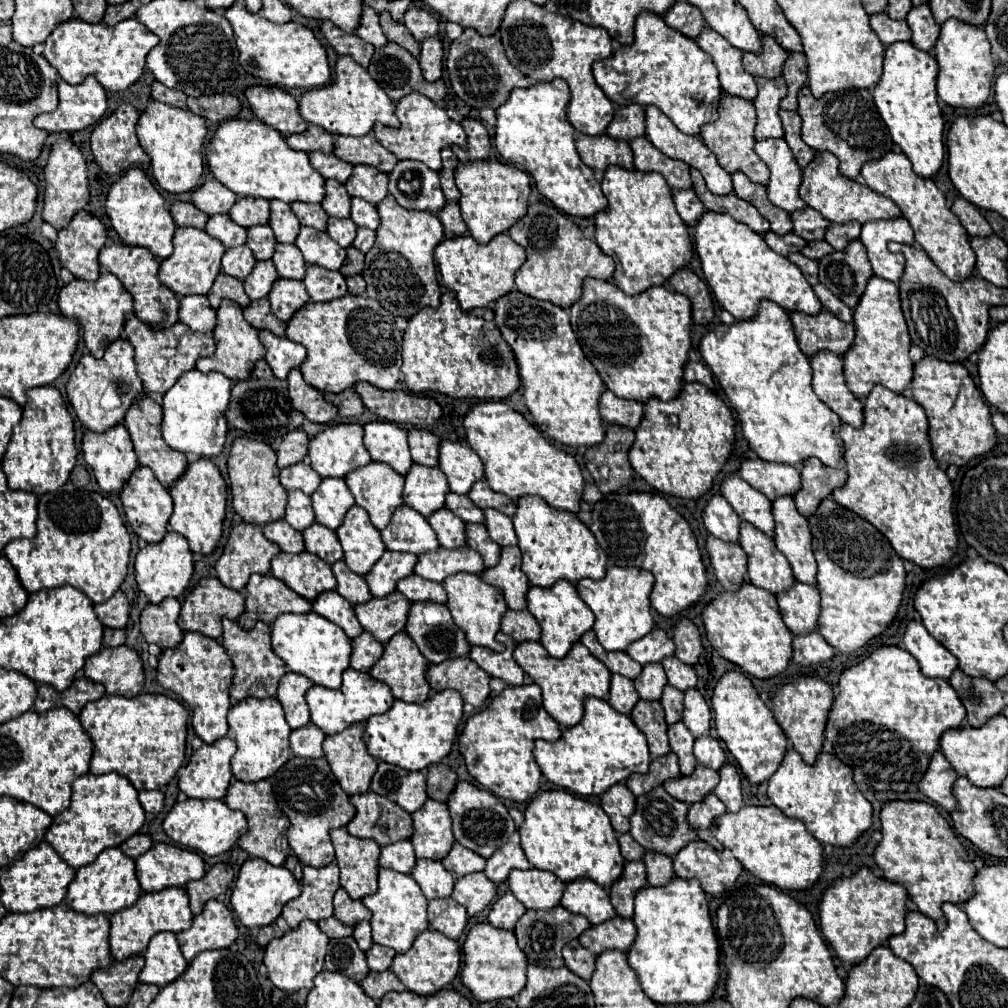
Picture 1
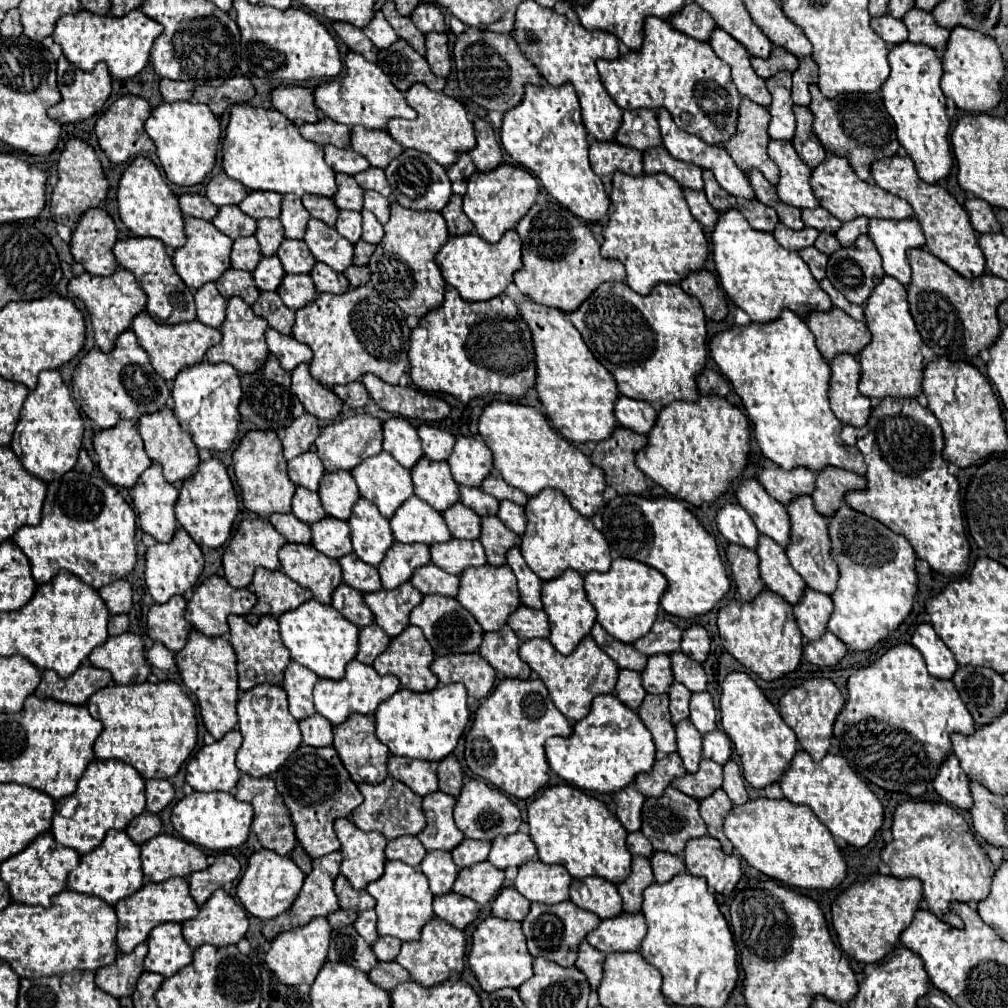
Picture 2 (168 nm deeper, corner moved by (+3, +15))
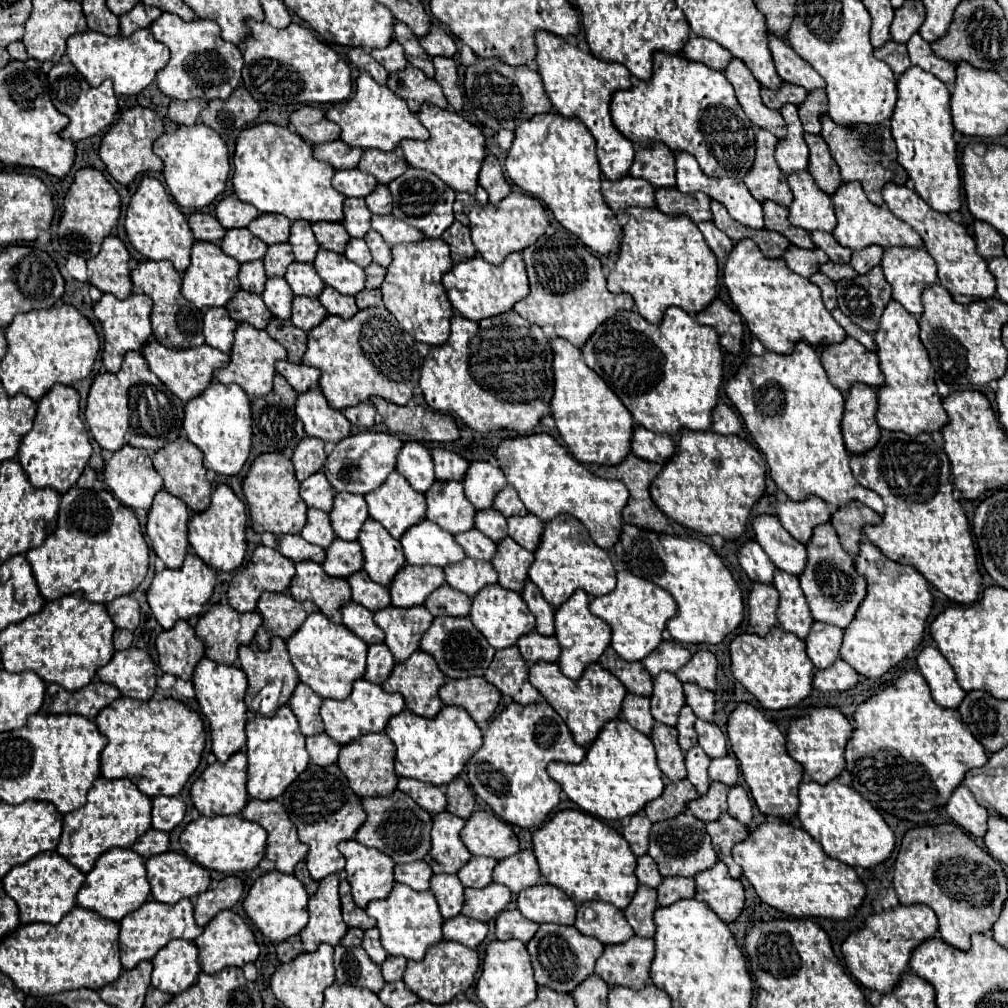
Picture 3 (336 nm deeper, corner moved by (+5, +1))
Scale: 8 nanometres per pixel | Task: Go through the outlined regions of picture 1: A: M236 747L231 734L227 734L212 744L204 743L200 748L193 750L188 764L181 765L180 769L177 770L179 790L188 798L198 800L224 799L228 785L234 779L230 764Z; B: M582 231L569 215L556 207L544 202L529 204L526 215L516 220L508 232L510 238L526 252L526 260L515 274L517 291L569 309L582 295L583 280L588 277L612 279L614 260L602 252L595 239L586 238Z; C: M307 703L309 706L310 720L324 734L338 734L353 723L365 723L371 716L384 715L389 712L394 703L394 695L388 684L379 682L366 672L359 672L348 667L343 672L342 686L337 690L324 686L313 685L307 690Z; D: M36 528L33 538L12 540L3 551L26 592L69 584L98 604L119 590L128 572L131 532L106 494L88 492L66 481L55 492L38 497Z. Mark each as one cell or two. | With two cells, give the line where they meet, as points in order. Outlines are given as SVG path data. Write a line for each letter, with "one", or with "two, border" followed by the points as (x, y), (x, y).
A: one
B: one
C: one
D: one

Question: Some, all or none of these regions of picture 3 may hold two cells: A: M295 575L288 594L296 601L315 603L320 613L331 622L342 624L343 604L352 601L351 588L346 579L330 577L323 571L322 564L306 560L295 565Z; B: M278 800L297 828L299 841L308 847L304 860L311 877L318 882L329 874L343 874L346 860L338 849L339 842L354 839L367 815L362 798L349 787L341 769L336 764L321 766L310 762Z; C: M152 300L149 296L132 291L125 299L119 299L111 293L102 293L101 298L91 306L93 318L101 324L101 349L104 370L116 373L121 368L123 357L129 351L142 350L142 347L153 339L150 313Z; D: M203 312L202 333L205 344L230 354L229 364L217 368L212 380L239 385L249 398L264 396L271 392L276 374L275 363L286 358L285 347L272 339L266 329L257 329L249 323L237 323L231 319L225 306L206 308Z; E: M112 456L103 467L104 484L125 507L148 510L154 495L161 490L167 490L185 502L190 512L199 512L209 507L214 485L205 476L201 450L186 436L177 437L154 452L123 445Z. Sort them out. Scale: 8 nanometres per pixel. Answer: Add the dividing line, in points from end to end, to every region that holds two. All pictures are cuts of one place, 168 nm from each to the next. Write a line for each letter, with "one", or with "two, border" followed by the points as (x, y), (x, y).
A: one
B: one
C: one
D: two, border (238, 323), (233, 332), (230, 353)
E: two, border (154, 452), (151, 456), (152, 467), (161, 478), (164, 489)

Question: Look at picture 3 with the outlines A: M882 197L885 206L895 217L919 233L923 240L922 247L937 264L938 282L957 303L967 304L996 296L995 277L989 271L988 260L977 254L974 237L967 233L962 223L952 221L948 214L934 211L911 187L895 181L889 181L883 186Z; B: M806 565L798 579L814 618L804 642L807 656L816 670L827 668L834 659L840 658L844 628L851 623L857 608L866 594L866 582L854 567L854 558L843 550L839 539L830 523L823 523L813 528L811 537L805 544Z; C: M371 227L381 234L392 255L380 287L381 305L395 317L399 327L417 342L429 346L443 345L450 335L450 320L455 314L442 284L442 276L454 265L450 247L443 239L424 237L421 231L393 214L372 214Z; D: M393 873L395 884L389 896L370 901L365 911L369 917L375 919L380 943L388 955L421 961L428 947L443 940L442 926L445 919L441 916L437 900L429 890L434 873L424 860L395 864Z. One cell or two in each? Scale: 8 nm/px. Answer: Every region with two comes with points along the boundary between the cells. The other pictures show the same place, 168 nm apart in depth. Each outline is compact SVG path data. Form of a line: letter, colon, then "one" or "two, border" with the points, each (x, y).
A: one
B: two, border (814, 621), (828, 622), (843, 629)
C: two, border (424, 238), (412, 242), (399, 243), (391, 248)
D: two, border (395, 882), (403, 882), (415, 890), (428, 890)

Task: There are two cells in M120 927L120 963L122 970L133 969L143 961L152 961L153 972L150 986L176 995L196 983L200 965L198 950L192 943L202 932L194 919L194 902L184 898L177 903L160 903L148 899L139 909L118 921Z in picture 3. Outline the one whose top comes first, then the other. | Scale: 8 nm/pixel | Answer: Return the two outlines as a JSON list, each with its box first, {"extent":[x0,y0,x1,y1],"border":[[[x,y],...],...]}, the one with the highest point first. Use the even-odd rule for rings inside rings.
[{"extent":[118,898,202,970],"border":[[[184,898],[172,904],[148,899],[139,909],[125,915],[118,924],[122,970],[133,969],[143,961],[152,961],[153,956],[171,940],[183,939],[193,942],[202,932],[202,927],[197,925],[194,919],[192,898]]]},{"extent":[150,939,200,995],"border":[[[174,939],[166,943],[152,960],[150,986],[176,995],[196,983],[200,965],[195,943]]]}]

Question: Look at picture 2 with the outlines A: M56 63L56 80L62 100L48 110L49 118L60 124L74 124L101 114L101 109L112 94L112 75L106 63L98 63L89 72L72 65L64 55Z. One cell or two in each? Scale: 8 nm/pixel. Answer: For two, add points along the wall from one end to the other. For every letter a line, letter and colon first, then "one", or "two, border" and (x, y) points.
A: one

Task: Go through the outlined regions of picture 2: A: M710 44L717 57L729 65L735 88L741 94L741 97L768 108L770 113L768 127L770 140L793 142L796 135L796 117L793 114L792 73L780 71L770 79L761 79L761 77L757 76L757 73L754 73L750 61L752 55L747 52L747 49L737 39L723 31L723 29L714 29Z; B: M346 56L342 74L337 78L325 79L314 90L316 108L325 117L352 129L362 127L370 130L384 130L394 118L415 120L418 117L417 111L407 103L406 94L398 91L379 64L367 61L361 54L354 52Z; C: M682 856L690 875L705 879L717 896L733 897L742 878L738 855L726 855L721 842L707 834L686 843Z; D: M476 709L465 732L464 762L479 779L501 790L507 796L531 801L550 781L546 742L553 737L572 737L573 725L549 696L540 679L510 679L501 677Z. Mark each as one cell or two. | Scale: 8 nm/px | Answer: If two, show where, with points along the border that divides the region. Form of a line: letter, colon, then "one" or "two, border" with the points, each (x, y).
A: two, border (766, 80), (766, 88), (771, 97), (771, 103), (768, 108)
B: one
C: one
D: one

